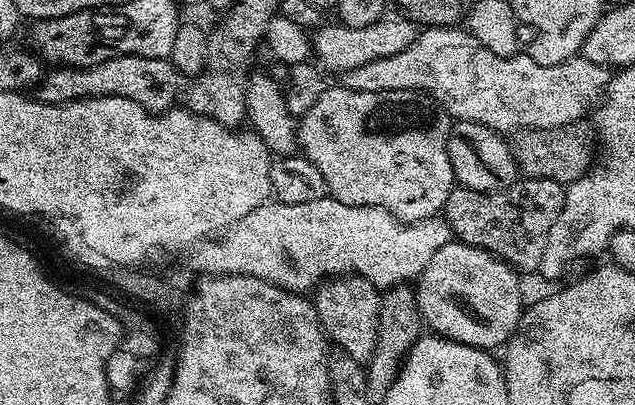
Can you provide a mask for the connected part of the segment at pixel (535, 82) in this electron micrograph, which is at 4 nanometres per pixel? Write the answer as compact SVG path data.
M428 27L420 30L413 41L413 45L409 45L407 49L396 53L391 57L381 57L380 60L371 61L367 65L360 65L355 69L349 69L341 75L342 86L349 89L357 89L361 93L381 93L382 91L418 91L424 95L431 96L448 115L454 117L456 120L464 119L465 121L473 121L485 125L489 129L500 133L514 133L524 127L564 127L567 123L578 123L584 118L583 115L592 110L598 104L599 100L603 98L603 92L607 89L607 81L609 78L608 68L601 65L593 65L593 61L576 57L567 60L566 63L558 63L557 65L537 65L537 61L531 59L530 54L520 53L515 56L499 57L495 53L491 53L489 49L481 43L481 41L474 38L474 36L467 29L460 29L459 27Z

